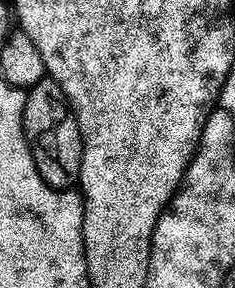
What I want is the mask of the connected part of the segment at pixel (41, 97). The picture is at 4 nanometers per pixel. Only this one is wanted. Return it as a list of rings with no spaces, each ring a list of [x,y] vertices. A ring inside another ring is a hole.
[[[40,79],[25,91],[23,129],[35,169],[39,169],[39,177],[52,187],[72,188],[81,177],[81,130],[77,128],[72,110],[65,101],[63,89],[59,89],[54,79]]]

